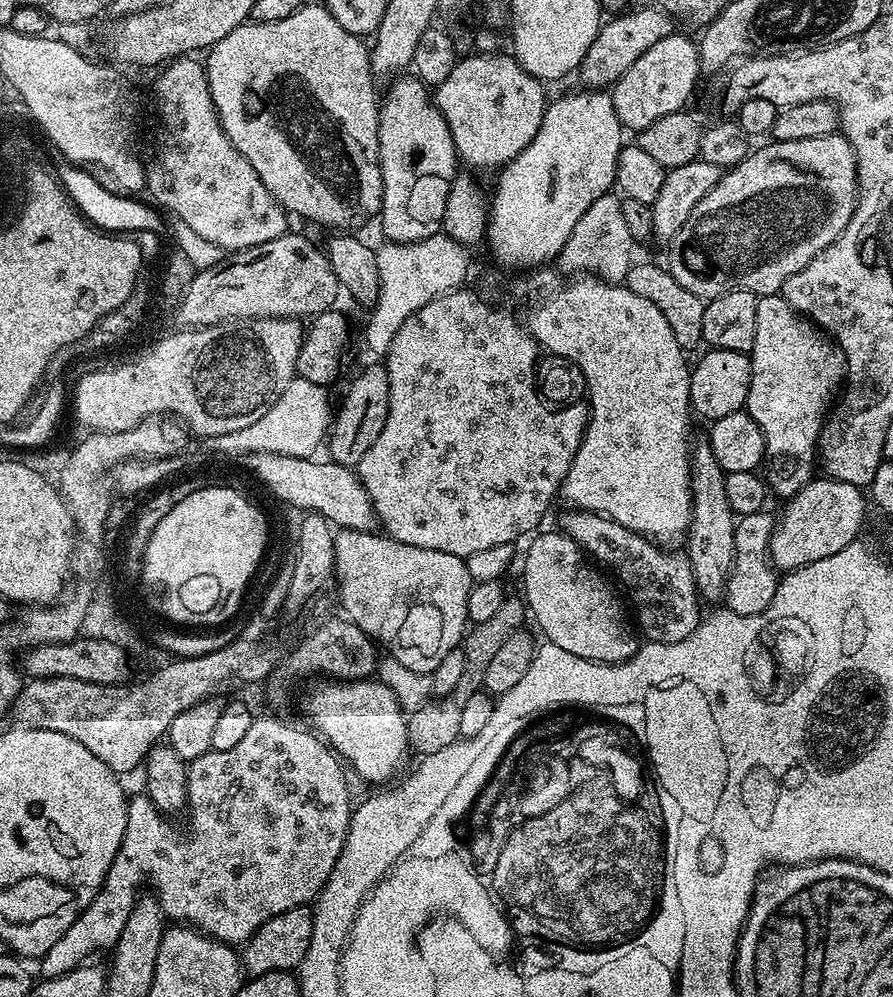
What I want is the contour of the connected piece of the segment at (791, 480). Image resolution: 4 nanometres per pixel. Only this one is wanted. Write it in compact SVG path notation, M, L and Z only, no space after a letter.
M777 294L758 299L758 330L754 334L750 359L752 377L746 411L752 415L754 422L758 422L764 435L762 475L775 495L777 492L781 498L796 496L798 490L802 490L802 486L814 479L815 472L812 471L818 468L820 431L824 429L830 405L846 379L844 351L827 332L787 304L783 295Z

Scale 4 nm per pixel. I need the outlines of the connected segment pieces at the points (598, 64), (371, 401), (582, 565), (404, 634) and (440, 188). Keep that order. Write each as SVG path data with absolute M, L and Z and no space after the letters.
M659 6L653 8L636 8L633 12L625 11L623 14L616 14L609 24L604 24L601 28L595 29L590 50L586 50L586 58L582 58L578 69L578 77L585 89L604 90L616 83L654 46L654 42L662 42L662 38L673 35L677 31L677 21L669 12L664 11Z
M383 363L368 364L348 384L344 397L340 400L334 412L334 419L330 424L330 431L326 437L326 450L330 455L331 463L341 464L355 469L362 462L362 454L374 446L378 434L382 434L382 426L386 426L386 414L390 406L390 378L384 369Z
M541 531L533 535L532 545L524 556L522 599L531 619L532 616L536 619L536 624L547 643L562 646L562 650L568 651L569 654L578 654L578 658L593 660L596 664L620 664L623 660L630 659L636 653L638 640L632 637L634 624L621 593L608 585L609 577L599 567L590 563L586 553L569 536L564 535L563 531L555 531Z
M341 528L335 533L334 558L336 559L336 565L334 567L334 584L336 582L337 586L340 587L340 604L345 610L343 613L347 616L347 619L358 625L381 649L388 648L384 649L387 655L393 656L398 662L402 662L402 666L407 666L409 670L414 670L415 672L430 674L440 665L442 658L446 658L446 654L455 652L461 647L462 639L466 634L465 625L460 625L460 616L462 620L462 602L468 599L474 578L468 573L468 566L463 556L446 554L442 550L426 550L422 546L406 546L402 542L393 540L387 534L376 535L375 531L359 532L349 528Z
M400 74L387 85L388 93L380 100L380 125L378 126L378 159L382 174L382 202L378 213L380 228L393 244L413 244L437 235L441 231L443 210L451 182L458 173L458 157L450 126L438 110L430 95L429 85L421 82L415 74Z

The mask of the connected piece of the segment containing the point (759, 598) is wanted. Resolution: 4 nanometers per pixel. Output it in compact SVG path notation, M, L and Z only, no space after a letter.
M762 511L739 517L738 527L734 534L734 562L724 587L723 603L740 616L758 614L762 610L766 610L766 606L770 606L770 602L774 602L778 583L777 577L772 577L774 564L770 551L774 520L768 515L767 511Z

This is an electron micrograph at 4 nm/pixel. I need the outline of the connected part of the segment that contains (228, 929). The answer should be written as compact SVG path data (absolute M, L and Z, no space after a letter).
M264 716L261 720L260 717L253 719L250 731L246 733L246 738L242 738L242 742L238 742L238 746L233 746L232 749L225 752L207 752L198 758L187 761L187 766L188 806L186 817L188 816L188 832L179 832L172 825L175 823L169 817L163 816L146 794L136 797L133 795L128 802L126 834L122 834L122 846L118 846L118 854L114 854L114 862L110 862L110 870L102 882L100 892L92 899L90 906L86 906L84 913L76 919L74 926L70 926L70 930L66 930L66 934L62 934L62 938L58 938L58 942L54 942L54 946L50 946L47 954L39 957L38 964L40 964L41 972L39 975L41 977L61 976L70 970L81 967L85 961L92 958L95 952L100 952L103 948L115 949L118 938L122 934L122 926L126 926L126 918L130 918L130 910L134 906L136 897L141 895L143 888L140 887L144 884L144 876L148 879L149 886L153 888L149 889L154 893L156 900L160 903L160 909L164 911L165 917L169 921L199 928L208 936L213 936L215 940L233 946L240 946L247 942L256 933L258 926L262 926L262 922L291 908L303 908L315 901L326 878L330 878L330 870L334 870L334 862L338 862L338 854L342 854L342 846L346 842L348 823L354 807L354 800L348 797L348 780L344 777L345 765L340 757L311 731L303 732L302 729L295 728L294 725L287 724L284 720L275 720L272 716Z

